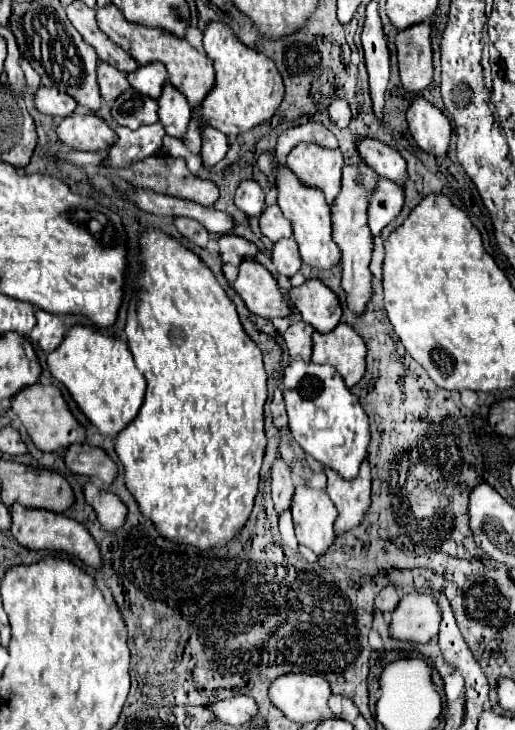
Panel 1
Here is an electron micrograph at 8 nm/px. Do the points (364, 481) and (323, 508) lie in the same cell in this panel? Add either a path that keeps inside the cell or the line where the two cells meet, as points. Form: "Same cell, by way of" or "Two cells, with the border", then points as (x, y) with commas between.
Two cells, with the border (325, 490), (338, 511), (335, 523), (335, 533), (337, 535)

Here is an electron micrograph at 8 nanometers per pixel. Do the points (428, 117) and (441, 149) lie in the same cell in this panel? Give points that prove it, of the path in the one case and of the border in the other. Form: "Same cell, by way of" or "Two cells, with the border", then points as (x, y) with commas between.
Same cell, by way of (433, 133)

